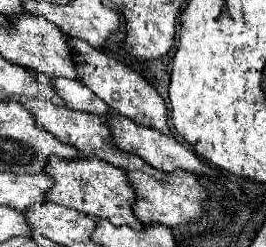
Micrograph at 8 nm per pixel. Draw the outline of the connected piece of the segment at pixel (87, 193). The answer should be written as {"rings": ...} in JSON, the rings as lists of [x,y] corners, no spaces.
{"rings":[[[50,157],[48,165],[46,165],[46,175],[50,175],[56,183],[52,187],[52,191],[46,195],[48,201],[82,211],[82,213],[98,217],[98,219],[106,219],[112,225],[128,225],[138,231],[144,229],[144,225],[134,215],[136,191],[134,191],[124,169],[118,169],[118,167],[114,167],[102,159],[96,159],[96,157],[74,159],[74,161]]]}

